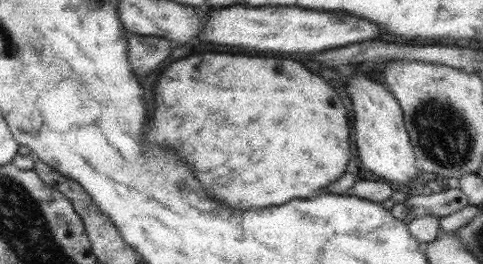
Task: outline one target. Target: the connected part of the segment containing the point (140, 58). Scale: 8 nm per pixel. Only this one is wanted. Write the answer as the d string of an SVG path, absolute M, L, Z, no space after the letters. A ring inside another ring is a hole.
M130 33L127 41L132 68L140 75L152 73L170 55L170 40L166 38Z

